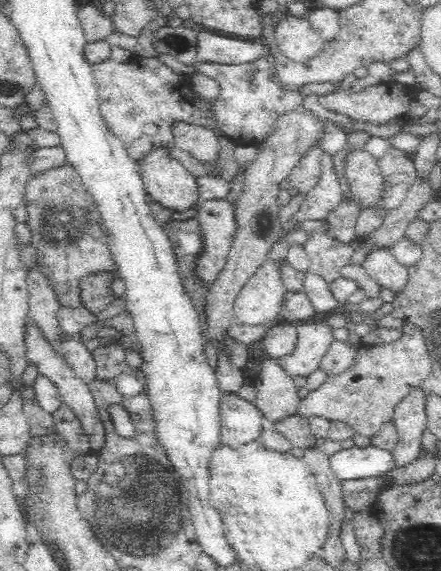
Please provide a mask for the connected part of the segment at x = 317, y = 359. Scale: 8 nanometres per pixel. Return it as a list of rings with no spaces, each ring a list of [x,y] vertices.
[[[321,321],[301,322],[296,325],[296,332],[298,336],[291,355],[275,359],[277,366],[292,379],[309,377],[311,373],[321,369],[325,352],[335,340],[330,327]]]

